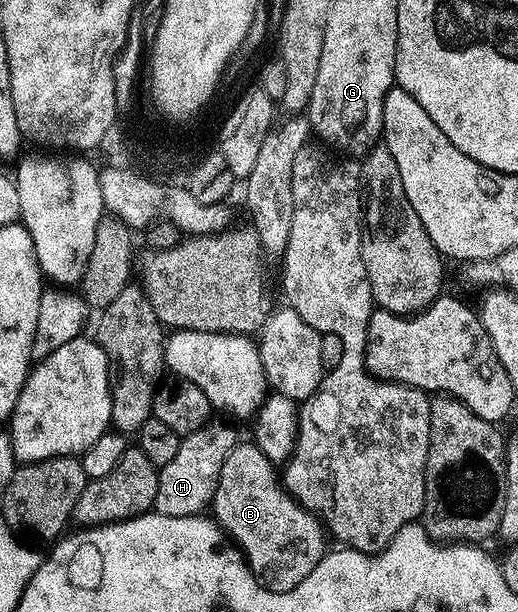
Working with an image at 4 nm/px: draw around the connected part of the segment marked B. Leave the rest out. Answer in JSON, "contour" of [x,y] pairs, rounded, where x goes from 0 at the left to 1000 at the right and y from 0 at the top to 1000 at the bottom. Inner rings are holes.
{"contour":[[[463,722],[432,748],[413,802],[409,843],[427,868],[467,894],[463,902],[485,943],[523,969],[579,958],[633,895],[622,884],[624,861],[546,804],[531,760],[486,722]]]}

